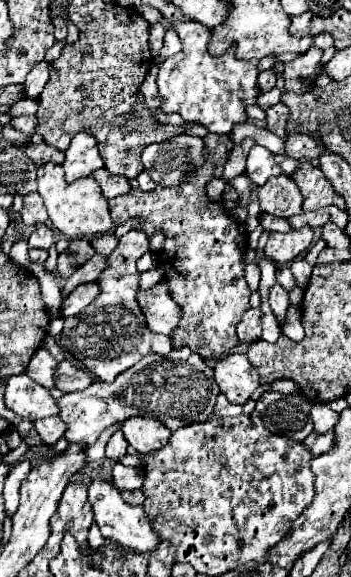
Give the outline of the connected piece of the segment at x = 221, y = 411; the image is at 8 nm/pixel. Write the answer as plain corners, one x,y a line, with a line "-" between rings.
225,394
217,396
217,404
215,404
215,414
217,416
239,416
243,412
243,406
235,406
231,404

